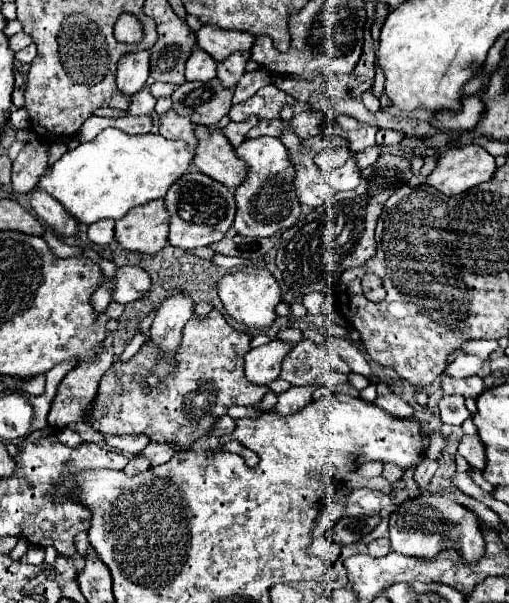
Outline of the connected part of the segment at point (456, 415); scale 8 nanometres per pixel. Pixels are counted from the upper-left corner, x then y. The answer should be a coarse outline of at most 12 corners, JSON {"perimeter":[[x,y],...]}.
{"perimeter":[[442,396],[440,420],[460,426],[470,412],[462,396]]}

